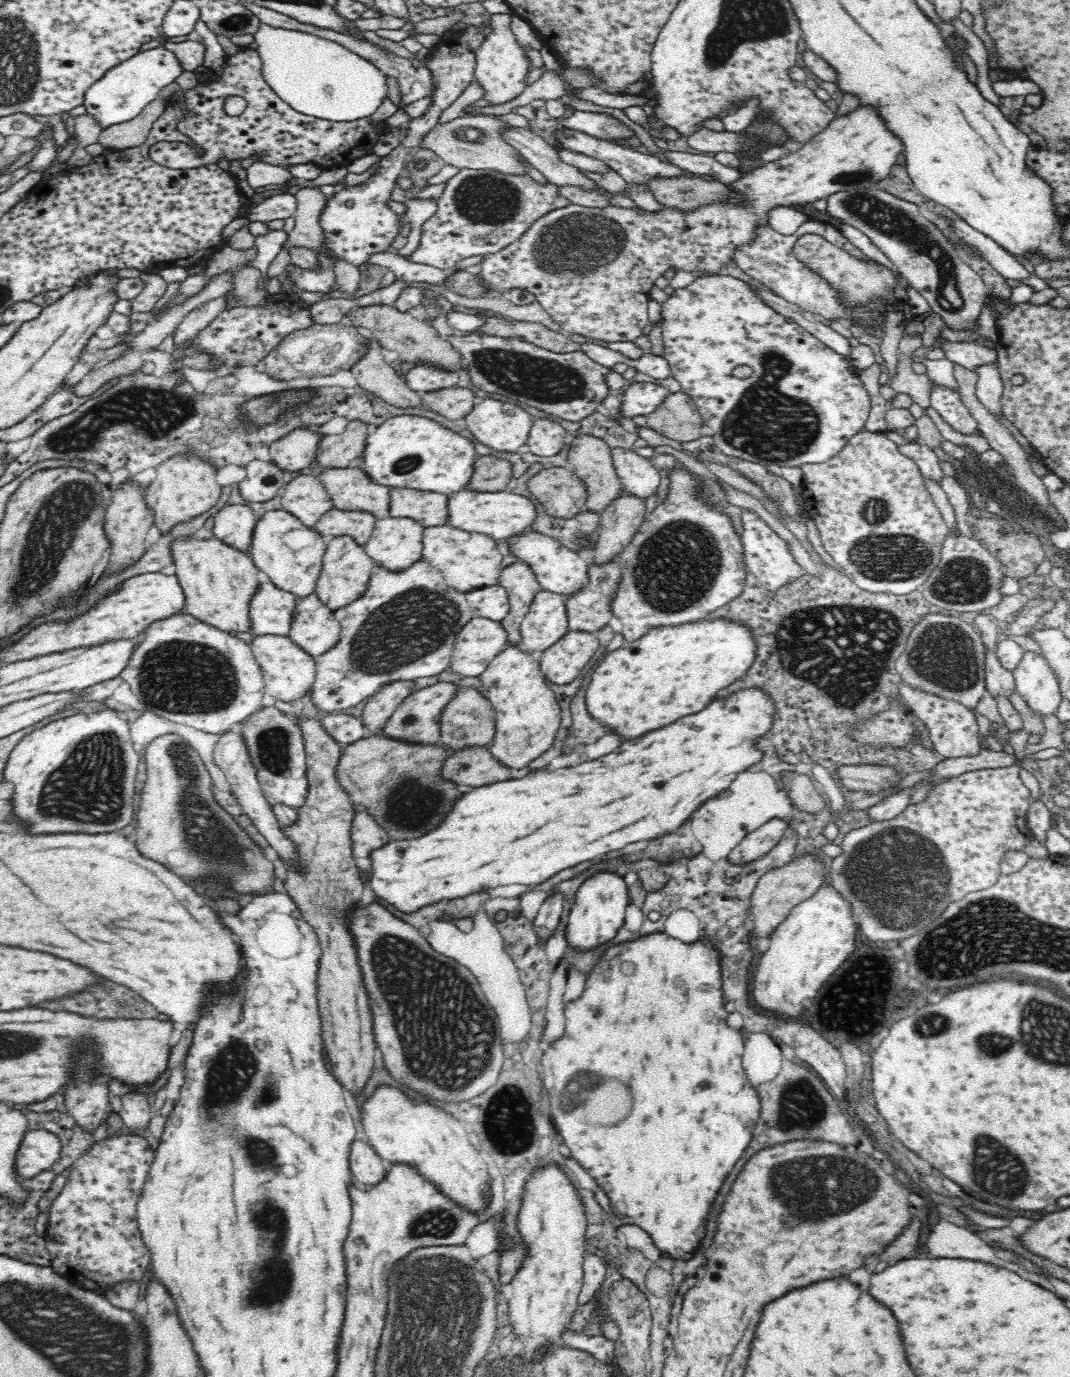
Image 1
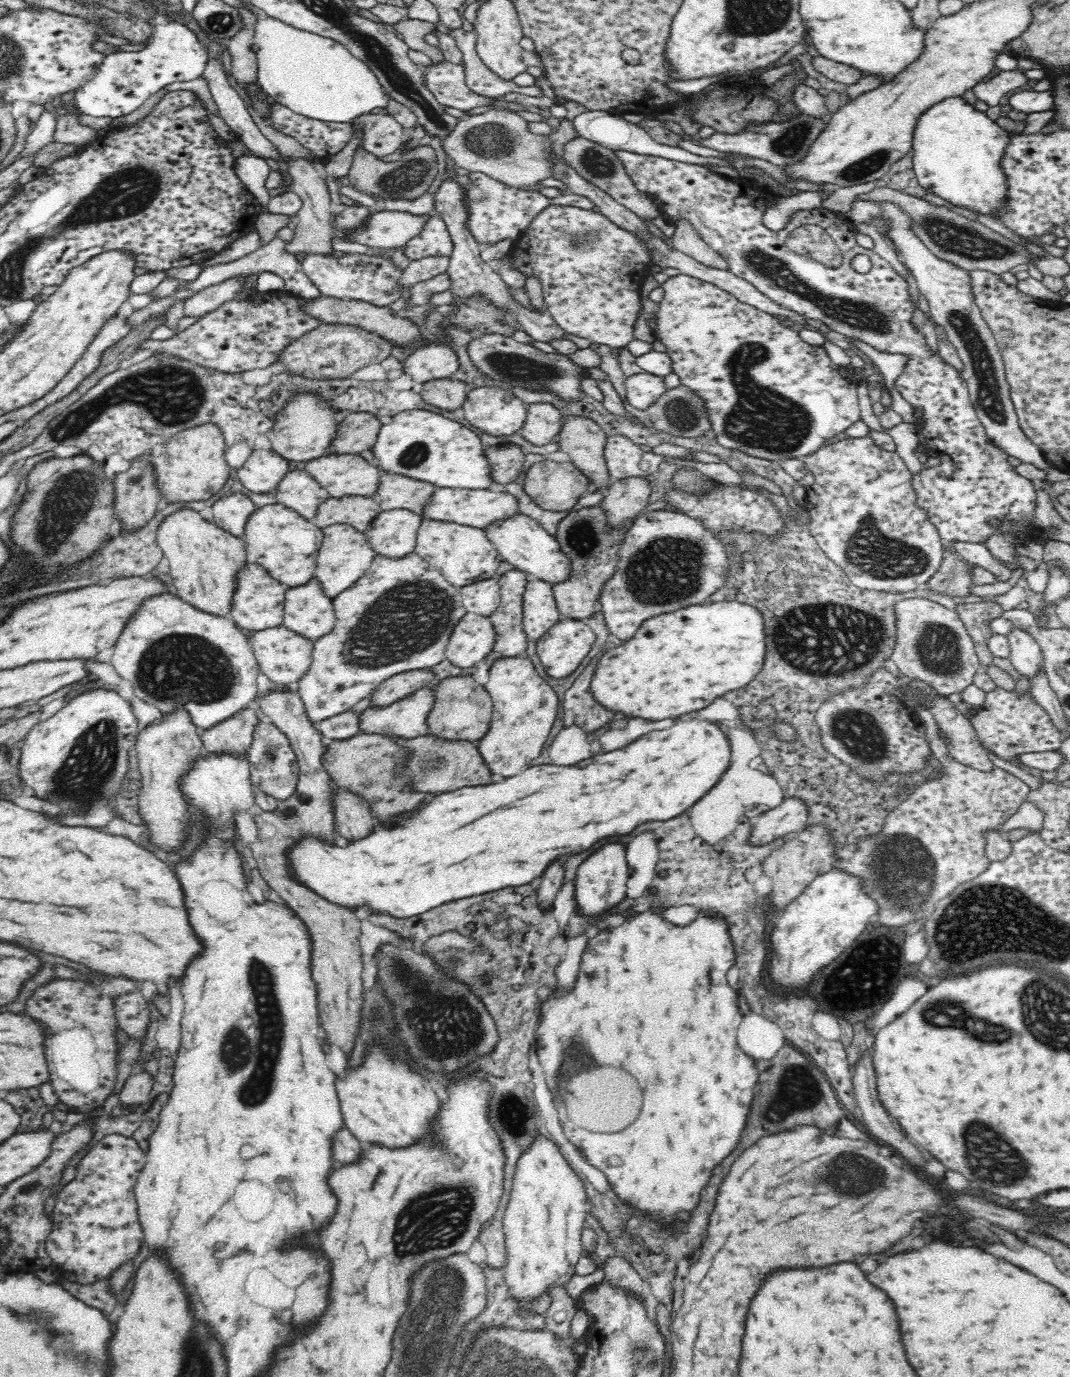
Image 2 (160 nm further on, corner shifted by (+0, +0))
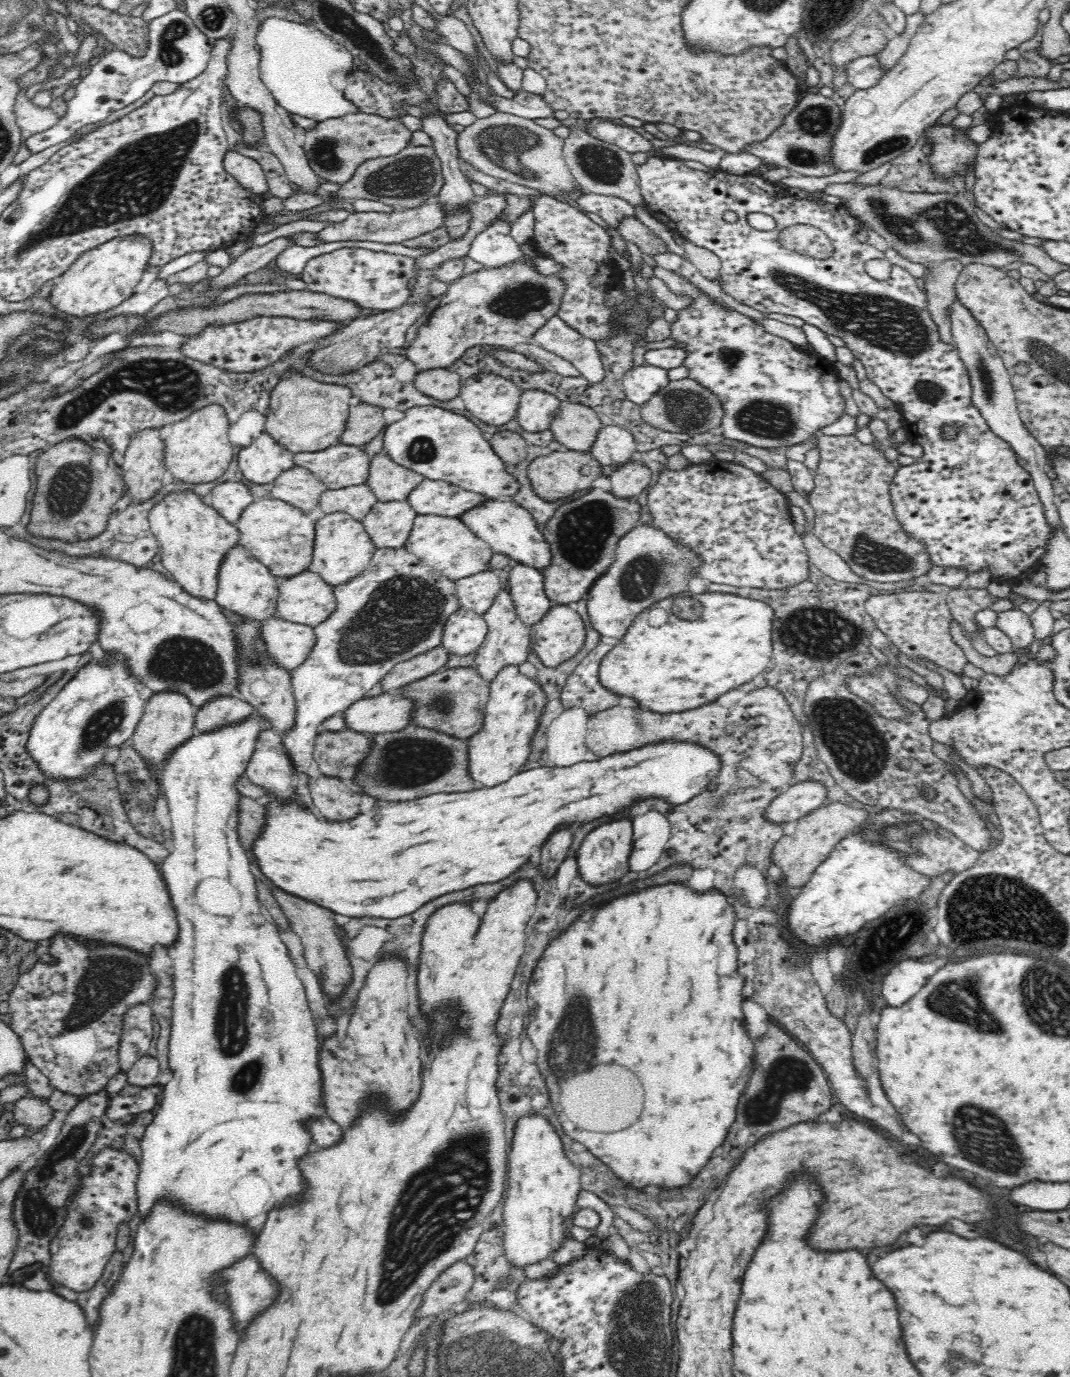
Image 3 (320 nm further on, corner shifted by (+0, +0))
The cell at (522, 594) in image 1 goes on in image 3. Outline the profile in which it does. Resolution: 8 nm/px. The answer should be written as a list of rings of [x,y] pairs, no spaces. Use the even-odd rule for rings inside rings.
[[[500,591],[490,608],[483,614],[487,624],[487,632],[484,642],[476,650],[475,669],[486,680],[494,680],[494,677],[507,666],[520,666],[528,660],[530,654],[530,627],[520,621],[512,597],[507,591]]]

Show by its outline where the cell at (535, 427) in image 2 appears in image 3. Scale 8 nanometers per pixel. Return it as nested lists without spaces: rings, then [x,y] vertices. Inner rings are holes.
[[[539,388],[521,390],[515,419],[524,430],[540,432],[546,430],[556,414],[561,400],[551,392]]]

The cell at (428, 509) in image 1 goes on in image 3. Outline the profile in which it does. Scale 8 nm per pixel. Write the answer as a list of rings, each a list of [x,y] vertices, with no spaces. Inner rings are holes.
[[[384,451],[370,457],[366,483],[374,491],[377,500],[406,501],[406,496],[412,488],[416,488],[416,484],[420,484],[420,480],[424,480],[421,474],[396,464]]]

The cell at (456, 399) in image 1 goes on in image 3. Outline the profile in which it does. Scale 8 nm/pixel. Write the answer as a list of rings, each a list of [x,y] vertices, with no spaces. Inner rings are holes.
[[[434,368],[419,371],[413,384],[422,394],[430,398],[448,401],[454,396],[459,396],[462,383],[456,372],[450,372],[446,368]]]

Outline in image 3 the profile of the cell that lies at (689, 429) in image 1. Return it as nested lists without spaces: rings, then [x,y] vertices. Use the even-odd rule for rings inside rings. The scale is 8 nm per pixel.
[[[672,380],[666,387],[662,387],[650,400],[640,405],[642,419],[651,427],[673,433],[702,434],[710,428],[720,426],[725,410],[714,391],[704,388],[694,380]]]

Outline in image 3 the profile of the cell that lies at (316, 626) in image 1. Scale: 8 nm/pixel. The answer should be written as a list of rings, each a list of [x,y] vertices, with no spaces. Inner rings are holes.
[[[309,569],[281,580],[277,608],[282,619],[318,626],[336,608],[333,586]]]

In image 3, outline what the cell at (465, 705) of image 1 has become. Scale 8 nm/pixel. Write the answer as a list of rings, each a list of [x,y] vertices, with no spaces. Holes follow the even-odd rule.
[[[474,667],[444,668],[398,688],[396,694],[412,699],[411,719],[417,726],[465,740],[483,728],[489,686]]]

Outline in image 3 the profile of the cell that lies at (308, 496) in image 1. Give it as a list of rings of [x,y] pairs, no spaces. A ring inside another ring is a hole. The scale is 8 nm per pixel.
[[[294,465],[284,470],[273,482],[270,495],[309,514],[317,506],[322,492],[328,487],[307,468]]]

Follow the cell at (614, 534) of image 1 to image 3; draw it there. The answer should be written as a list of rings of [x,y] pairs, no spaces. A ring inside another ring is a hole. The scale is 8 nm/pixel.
[[[630,457],[630,462],[616,466],[610,475],[611,492],[622,498],[637,498],[650,486],[652,472],[639,457]]]

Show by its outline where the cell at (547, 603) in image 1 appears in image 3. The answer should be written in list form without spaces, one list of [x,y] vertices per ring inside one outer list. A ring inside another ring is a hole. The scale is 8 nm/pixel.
[[[518,562],[508,572],[507,580],[510,585],[508,592],[518,618],[530,627],[538,622],[554,603],[546,596],[544,577],[538,569]]]

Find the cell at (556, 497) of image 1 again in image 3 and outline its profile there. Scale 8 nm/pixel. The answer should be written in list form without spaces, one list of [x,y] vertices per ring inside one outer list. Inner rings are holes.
[[[554,450],[533,458],[527,467],[532,488],[544,500],[568,499],[591,488],[592,482],[603,476],[600,464],[589,452]]]

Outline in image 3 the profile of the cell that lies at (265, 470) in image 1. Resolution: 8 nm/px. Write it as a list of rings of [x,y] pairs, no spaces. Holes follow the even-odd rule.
[[[266,432],[238,449],[238,466],[242,474],[256,484],[274,482],[280,473],[294,465],[293,452]]]

